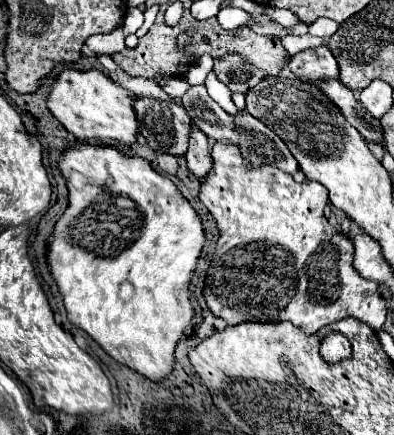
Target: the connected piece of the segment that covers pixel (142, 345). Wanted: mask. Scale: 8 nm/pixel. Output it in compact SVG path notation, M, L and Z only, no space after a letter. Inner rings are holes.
M76 142L74 146L68 146L62 156L60 156L60 162L58 162L58 168L60 168L60 174L62 178L66 180L66 188L68 188L68 208L64 210L64 214L60 216L60 220L56 222L54 226L54 240L50 242L48 246L48 266L50 266L50 272L52 272L52 278L56 280L58 284L58 290L64 298L64 308L66 308L66 314L68 314L68 320L84 330L90 338L94 338L106 354L110 354L114 360L118 360L120 364L126 364L130 366L132 370L144 374L146 378L150 380L162 380L166 378L172 368L174 368L174 348L180 340L180 336L184 334L184 328L190 324L192 316L194 316L194 308L188 300L188 282L190 282L190 276L194 272L194 266L196 266L196 258L200 256L202 252L202 246L204 246L204 230L202 230L202 220L200 216L196 214L196 210L190 206L190 202L182 196L182 192L176 188L176 184L158 174L148 160L140 158L140 156L126 156L122 154L118 148L114 146L92 146L92 144L82 144L82 142ZM124 280L130 280L134 284L134 296L130 302L122 302L118 298L118 288Z

